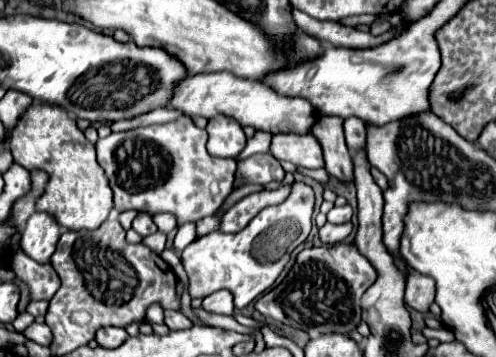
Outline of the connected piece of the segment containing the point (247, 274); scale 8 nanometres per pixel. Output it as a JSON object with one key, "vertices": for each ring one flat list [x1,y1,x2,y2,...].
{"vertices":[[294,182,292,194,286,198,286,202,260,210,244,230,236,234,210,232,208,236,188,244,180,258,190,278,190,296,206,298,208,294,226,288,234,294,234,306,238,310,248,306,274,284,290,260,292,250,308,238,312,230,314,204,314,190,304,182]]}

